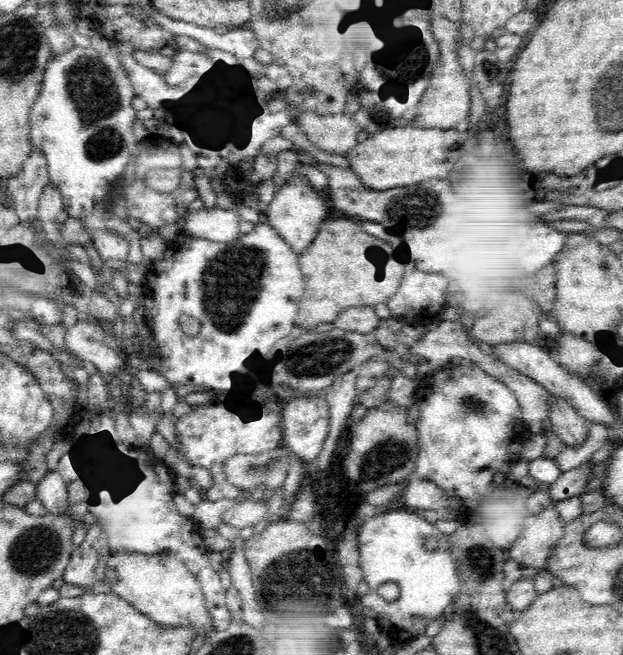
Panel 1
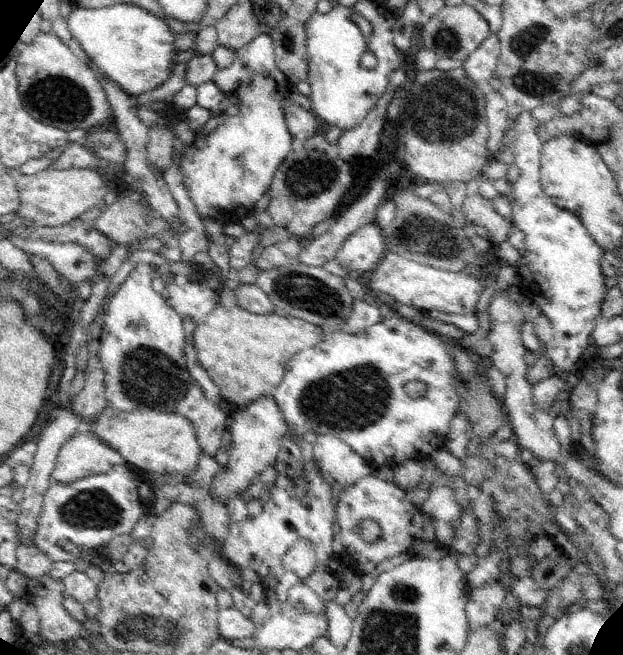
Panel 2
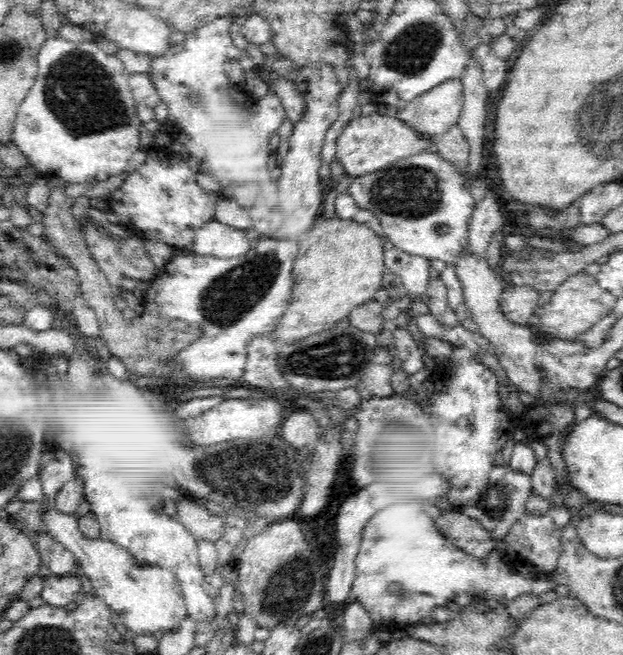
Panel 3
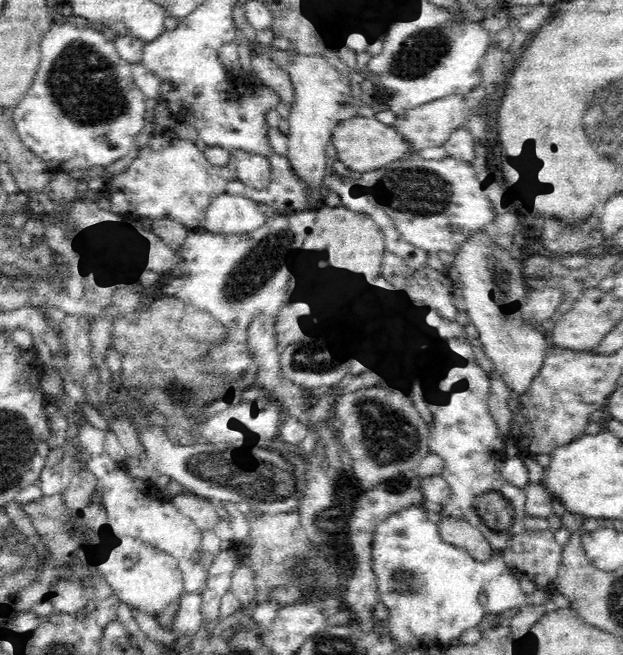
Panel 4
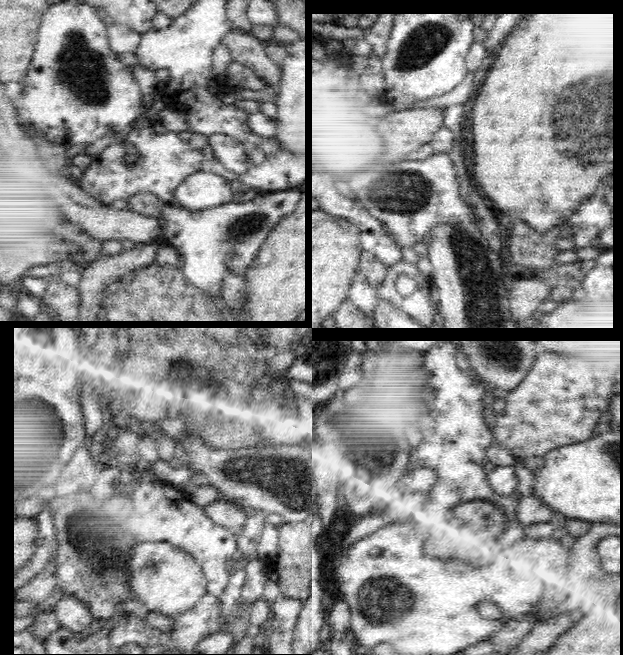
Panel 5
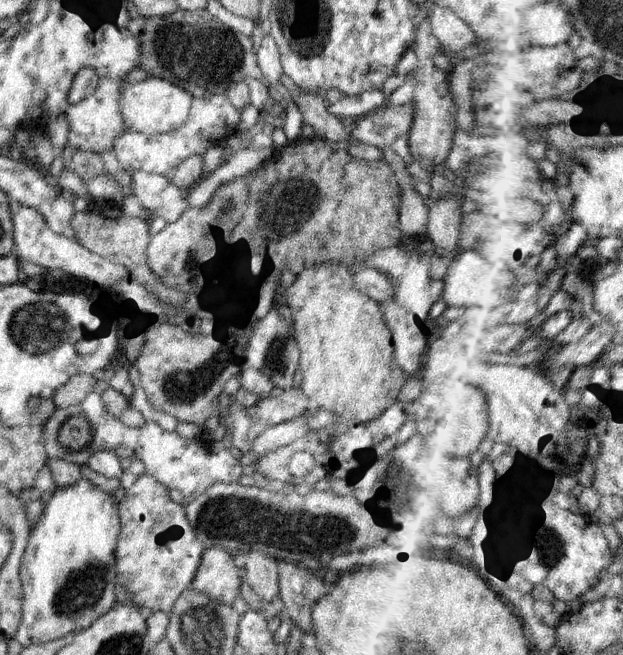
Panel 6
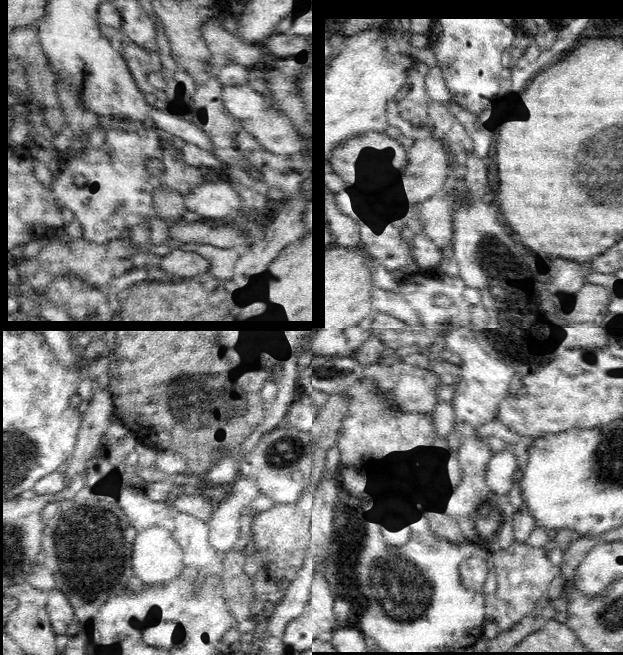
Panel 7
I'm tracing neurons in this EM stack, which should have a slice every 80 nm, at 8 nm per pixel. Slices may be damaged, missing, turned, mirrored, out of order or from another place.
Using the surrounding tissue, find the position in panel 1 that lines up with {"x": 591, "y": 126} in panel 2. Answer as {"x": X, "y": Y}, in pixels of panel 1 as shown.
{"x": 168, "y": 644}

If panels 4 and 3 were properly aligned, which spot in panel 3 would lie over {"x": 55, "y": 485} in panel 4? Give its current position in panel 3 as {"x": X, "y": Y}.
{"x": 50, "y": 485}

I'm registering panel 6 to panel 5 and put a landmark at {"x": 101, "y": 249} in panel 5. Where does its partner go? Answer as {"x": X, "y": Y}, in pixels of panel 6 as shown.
{"x": 423, "y": 172}

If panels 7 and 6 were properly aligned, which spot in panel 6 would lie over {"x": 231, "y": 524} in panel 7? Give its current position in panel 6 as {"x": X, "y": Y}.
{"x": 155, "y": 193}

